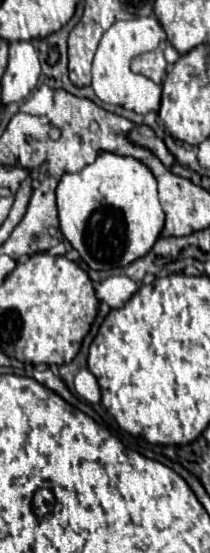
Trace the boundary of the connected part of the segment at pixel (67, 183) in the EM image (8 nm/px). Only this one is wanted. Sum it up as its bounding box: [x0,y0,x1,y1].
[57,153,165,271]

